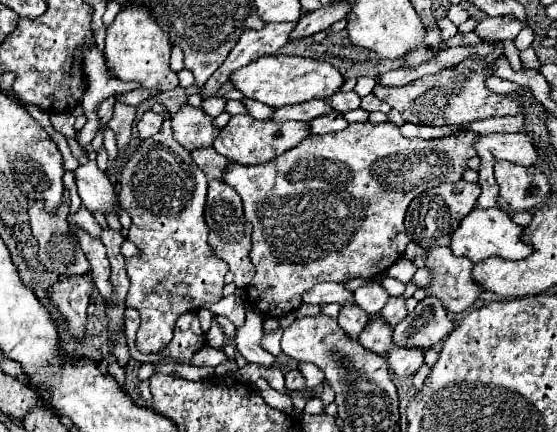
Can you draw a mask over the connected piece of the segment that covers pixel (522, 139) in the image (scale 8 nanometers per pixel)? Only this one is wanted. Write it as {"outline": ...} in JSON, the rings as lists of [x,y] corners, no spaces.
{"outline":[[[522,131],[484,135],[476,143],[476,151],[482,161],[478,183],[484,185],[484,191],[478,197],[476,209],[498,207],[498,189],[492,175],[492,167],[498,161],[510,161],[516,165],[536,165],[540,161],[538,149],[534,145],[534,137]]]}

